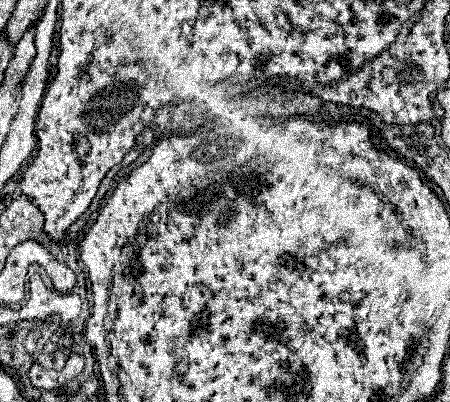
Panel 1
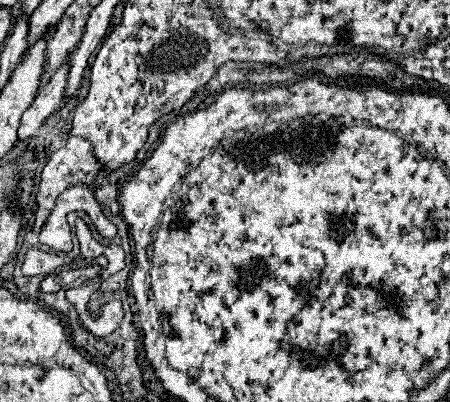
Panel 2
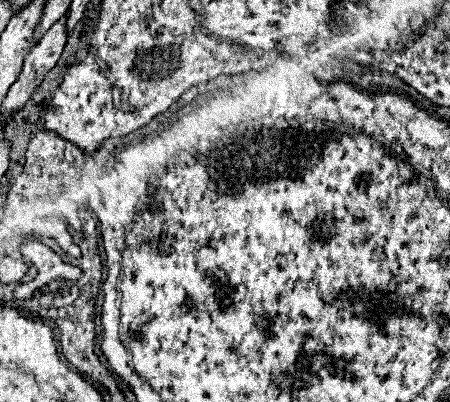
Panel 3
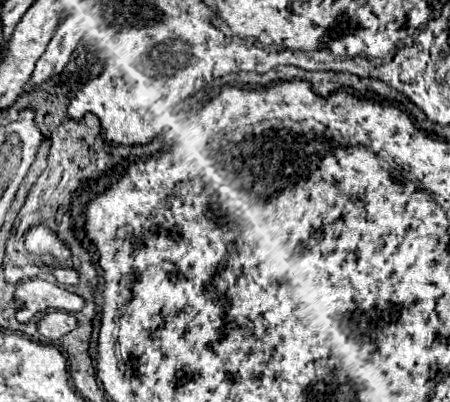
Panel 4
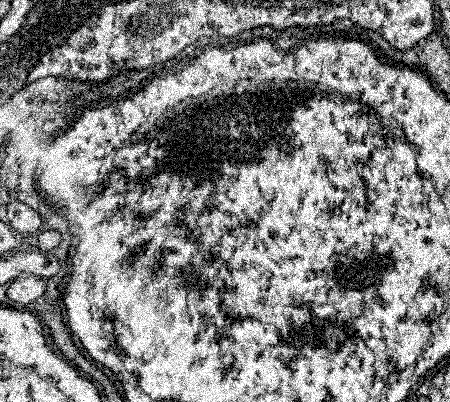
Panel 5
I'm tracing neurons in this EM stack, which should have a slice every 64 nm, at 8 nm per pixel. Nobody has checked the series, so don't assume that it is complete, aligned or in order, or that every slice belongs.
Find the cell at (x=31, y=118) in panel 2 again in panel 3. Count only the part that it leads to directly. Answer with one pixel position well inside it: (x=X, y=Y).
(x=46, y=55)

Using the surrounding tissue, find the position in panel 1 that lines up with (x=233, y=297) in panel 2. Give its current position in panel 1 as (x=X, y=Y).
(x=186, y=341)

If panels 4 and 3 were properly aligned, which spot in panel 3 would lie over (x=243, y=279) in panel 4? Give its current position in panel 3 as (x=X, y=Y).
(x=242, y=247)

